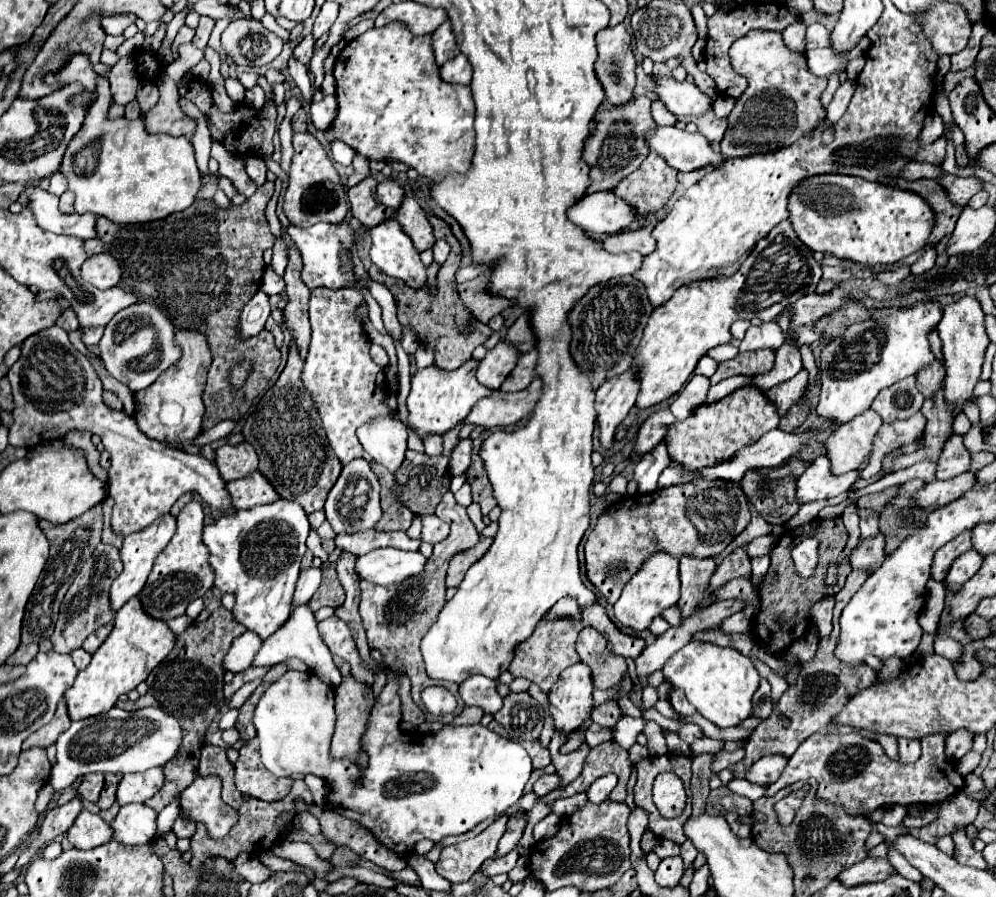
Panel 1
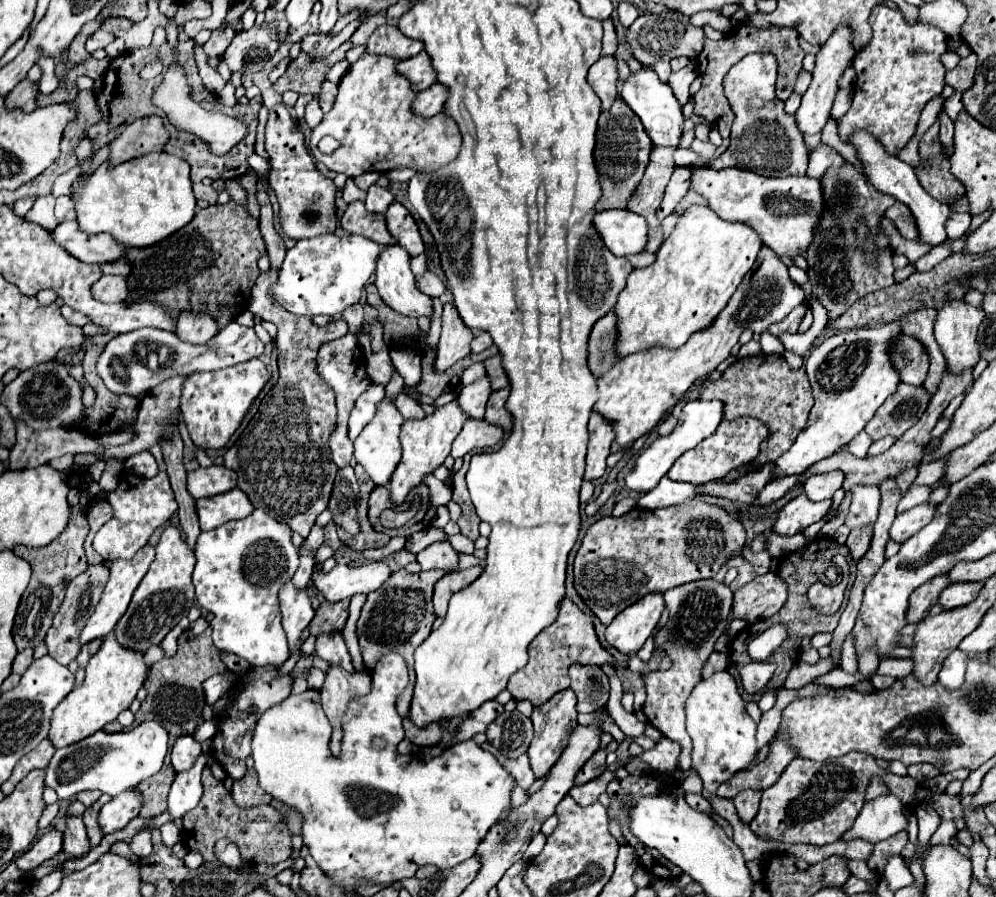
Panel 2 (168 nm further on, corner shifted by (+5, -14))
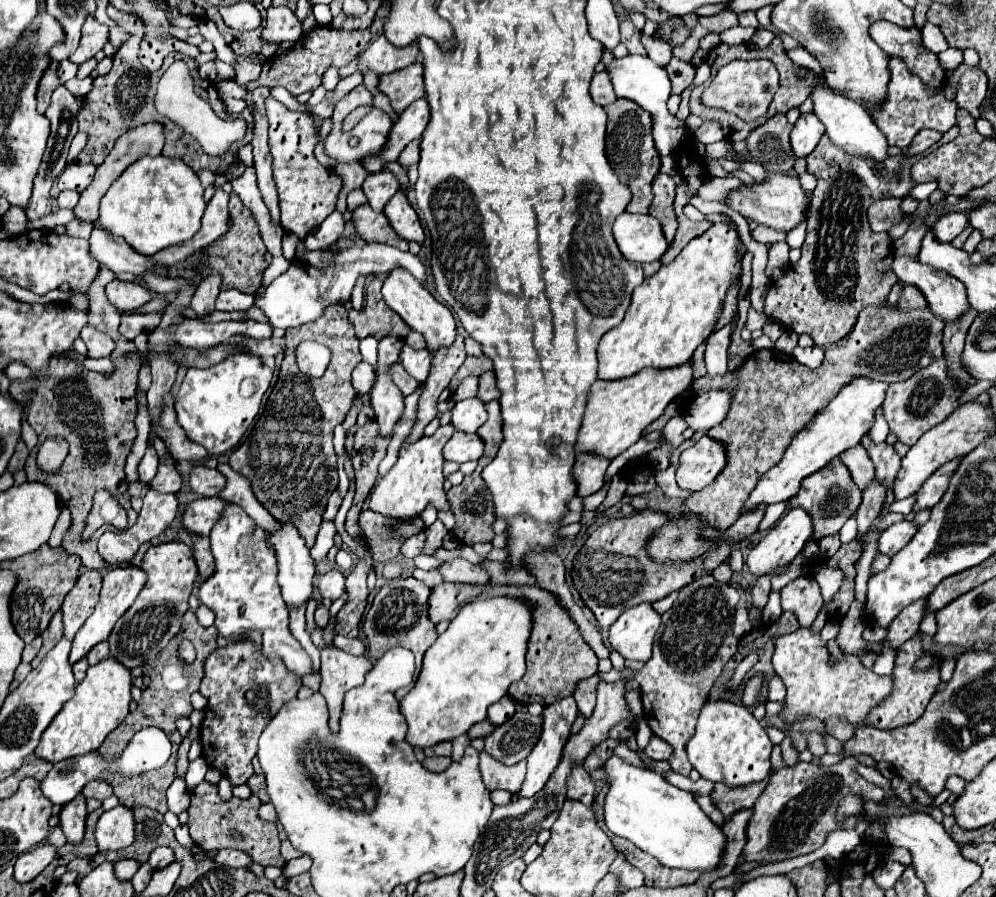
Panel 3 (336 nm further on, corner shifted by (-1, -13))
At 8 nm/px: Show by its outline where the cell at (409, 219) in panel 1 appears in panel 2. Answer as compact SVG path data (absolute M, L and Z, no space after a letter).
M394 201L388 211L386 211L386 225L392 237L398 239L398 243L410 253L410 255L420 255L424 253L424 243L420 239L416 221L412 219L412 215L408 213L408 209Z

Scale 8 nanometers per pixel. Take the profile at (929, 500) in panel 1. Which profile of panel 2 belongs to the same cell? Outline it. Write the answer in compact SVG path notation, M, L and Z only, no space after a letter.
M922 503L922 505L916 505L916 507L904 511L902 515L896 515L896 519L890 527L890 539L896 543L904 543L912 535L916 535L916 531L920 531L920 527L924 527L932 521L934 511L936 511L936 505Z

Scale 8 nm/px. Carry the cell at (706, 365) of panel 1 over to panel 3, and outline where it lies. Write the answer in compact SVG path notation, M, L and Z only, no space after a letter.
M684 416L673 417L664 427L662 433L666 436L668 444L678 447L684 441L683 432L688 428Z

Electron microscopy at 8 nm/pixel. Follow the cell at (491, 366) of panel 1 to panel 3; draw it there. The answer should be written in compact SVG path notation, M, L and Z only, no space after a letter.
M466 398L452 408L452 424L462 432L476 432L486 422L486 404L480 398Z

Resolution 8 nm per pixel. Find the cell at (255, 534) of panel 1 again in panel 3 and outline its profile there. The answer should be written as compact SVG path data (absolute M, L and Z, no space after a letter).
M232 504L226 508L220 522L210 532L210 548L212 548L212 556L216 562L216 570L204 582L200 582L200 602L216 614L214 626L218 628L220 636L228 638L232 642L238 642L248 632L258 630L262 634L262 654L266 658L280 658L286 664L286 668L298 676L310 674L310 658L288 628L288 608L282 602L280 586L276 580L278 578L278 562L274 558L274 550L270 550L266 530L256 526L254 520L240 506Z

